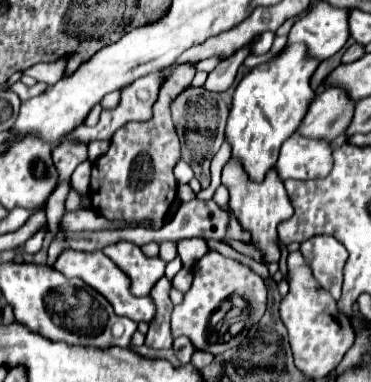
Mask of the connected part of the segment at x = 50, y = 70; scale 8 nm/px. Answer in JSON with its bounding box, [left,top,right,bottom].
[24,56,68,84]

